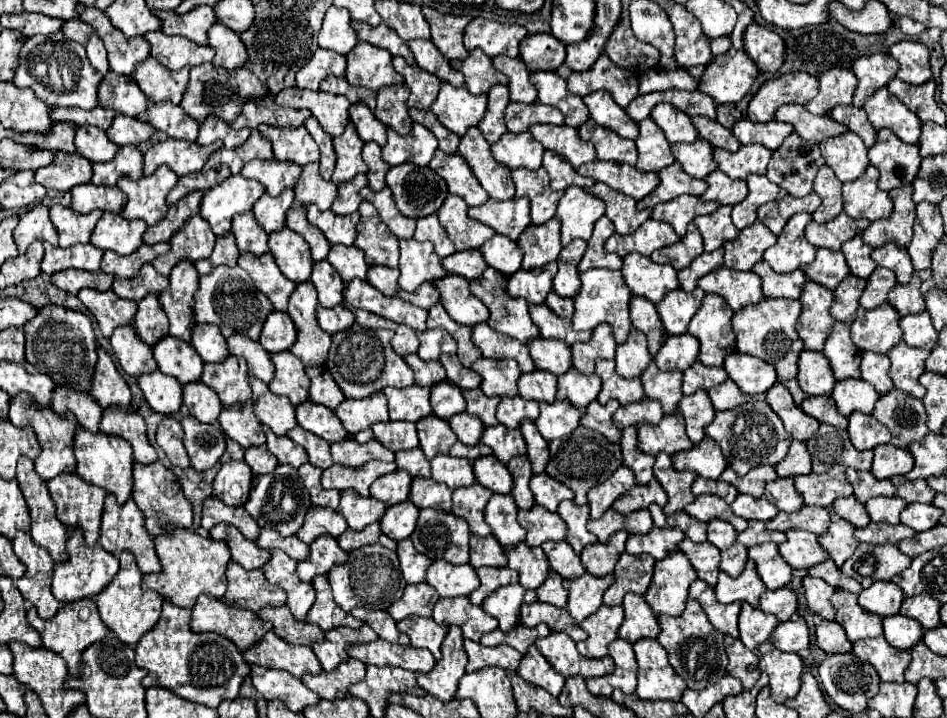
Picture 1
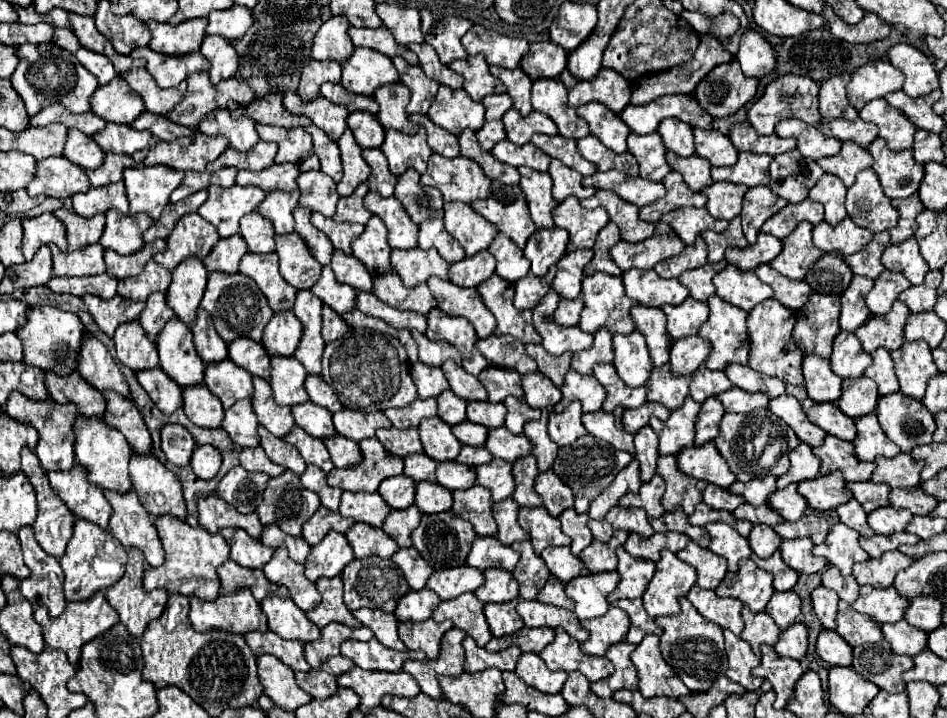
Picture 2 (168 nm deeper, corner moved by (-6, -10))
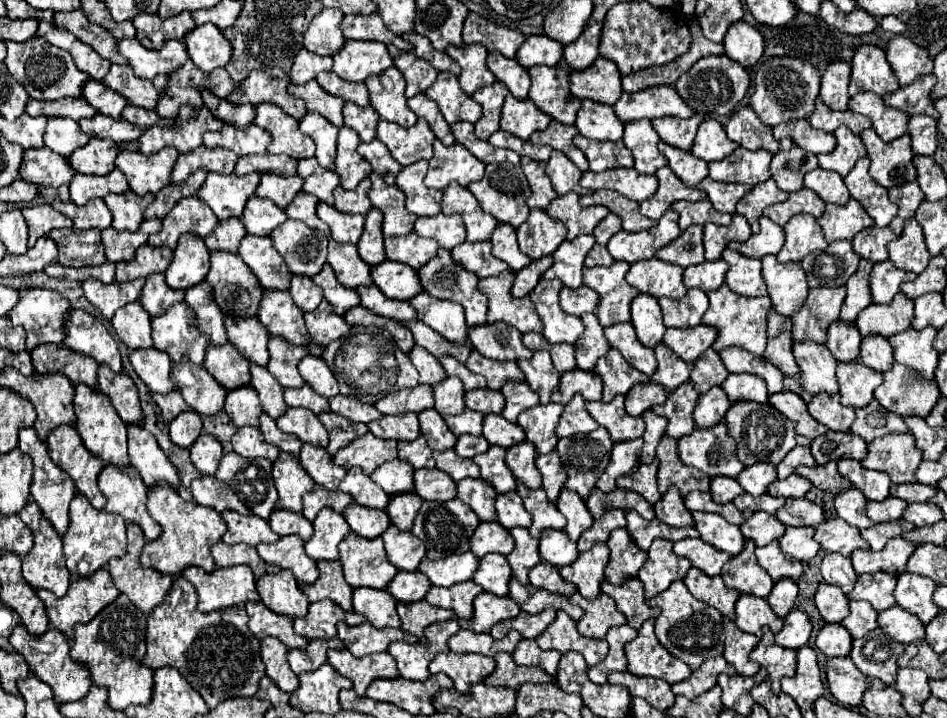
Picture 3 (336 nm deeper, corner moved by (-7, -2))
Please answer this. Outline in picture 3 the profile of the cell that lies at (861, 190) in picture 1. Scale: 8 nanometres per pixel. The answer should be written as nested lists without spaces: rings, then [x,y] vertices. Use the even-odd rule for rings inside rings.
[[[861,157],[843,181],[851,197],[861,201],[861,205],[869,211],[877,227],[887,227],[891,219],[897,215],[897,207],[887,197],[887,189],[875,183],[875,179],[871,179],[867,157]]]

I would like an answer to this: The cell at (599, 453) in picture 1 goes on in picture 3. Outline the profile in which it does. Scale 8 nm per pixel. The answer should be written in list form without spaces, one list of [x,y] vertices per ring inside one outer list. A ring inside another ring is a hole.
[[[603,427],[591,433],[577,433],[573,437],[559,439],[555,451],[561,455],[567,471],[565,487],[587,499],[597,477],[609,463],[611,447],[613,441]]]

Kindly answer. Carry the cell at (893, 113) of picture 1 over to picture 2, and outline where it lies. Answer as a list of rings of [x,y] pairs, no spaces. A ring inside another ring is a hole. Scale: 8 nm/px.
[[[874,99],[866,103],[858,115],[868,123],[878,125],[880,137],[886,139],[890,149],[894,151],[912,149],[916,127],[906,119],[906,115],[894,109],[886,99]]]

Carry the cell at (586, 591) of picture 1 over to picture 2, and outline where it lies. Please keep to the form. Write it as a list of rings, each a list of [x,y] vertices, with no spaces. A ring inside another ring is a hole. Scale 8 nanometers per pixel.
[[[606,573],[606,575],[586,575],[576,577],[566,585],[566,595],[576,603],[576,617],[580,621],[602,617],[608,611],[606,597],[618,587],[620,575]]]

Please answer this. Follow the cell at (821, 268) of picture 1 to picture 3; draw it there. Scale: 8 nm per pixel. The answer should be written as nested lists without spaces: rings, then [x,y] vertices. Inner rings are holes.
[[[833,241],[833,243],[829,243],[827,249],[807,255],[801,261],[801,265],[807,273],[809,287],[839,287],[839,285],[845,285],[847,279],[857,271],[859,259],[861,257],[851,249],[851,241]]]

